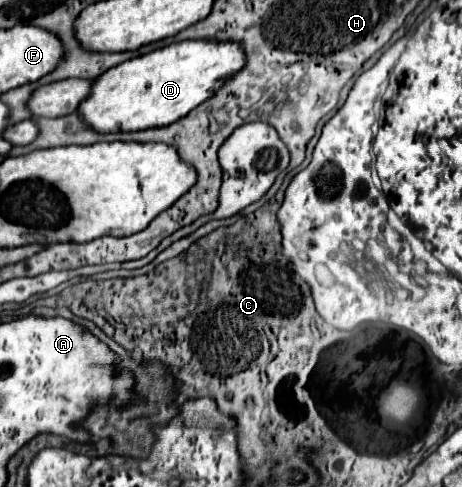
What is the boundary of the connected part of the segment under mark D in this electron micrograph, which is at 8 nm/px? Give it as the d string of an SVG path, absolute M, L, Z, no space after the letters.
M180 41L120 63L94 81L94 95L78 109L96 131L142 131L166 127L214 97L222 85L246 67L242 43Z

